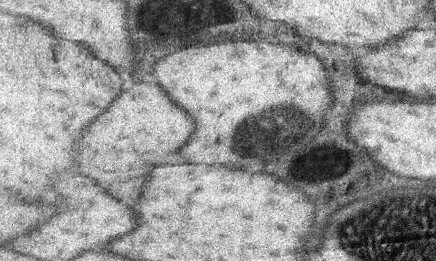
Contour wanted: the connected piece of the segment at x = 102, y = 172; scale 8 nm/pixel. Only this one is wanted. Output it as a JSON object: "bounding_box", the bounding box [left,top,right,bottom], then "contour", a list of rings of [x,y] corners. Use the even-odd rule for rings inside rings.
{"bounding_box":[78,84,196,196],"contour":[[[136,84],[132,90],[118,96],[118,100],[110,106],[110,112],[106,112],[102,118],[98,118],[80,138],[78,142],[78,164],[82,168],[82,174],[98,176],[106,188],[114,188],[118,196],[140,196],[142,184],[146,184],[146,172],[154,172],[154,164],[162,160],[162,156],[174,156],[184,142],[192,138],[196,130],[196,122],[192,114],[184,112],[162,88],[156,84]]]}

